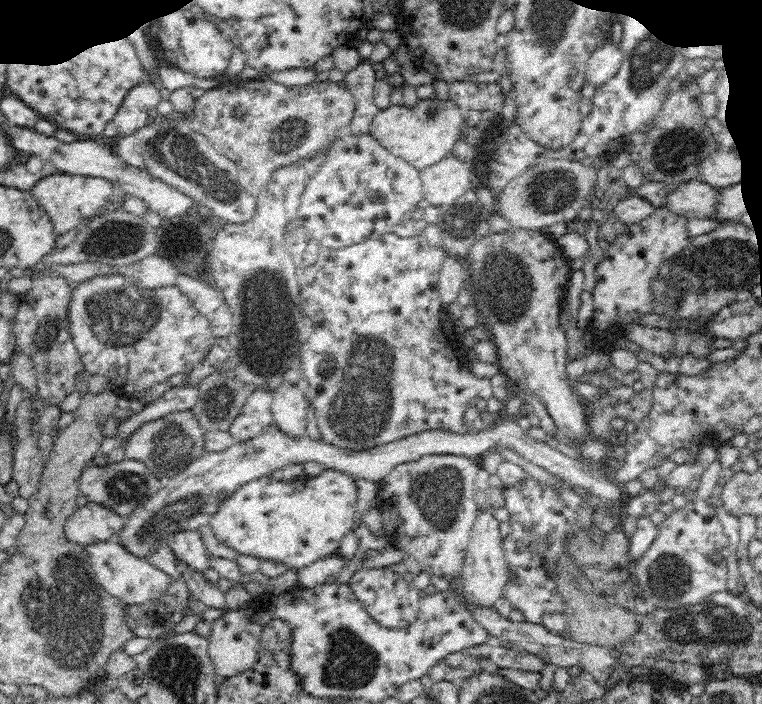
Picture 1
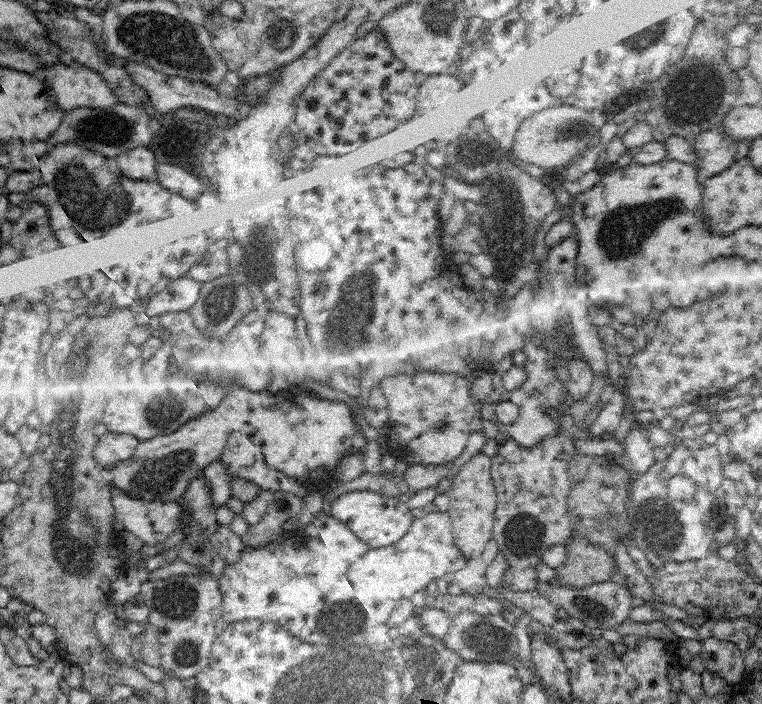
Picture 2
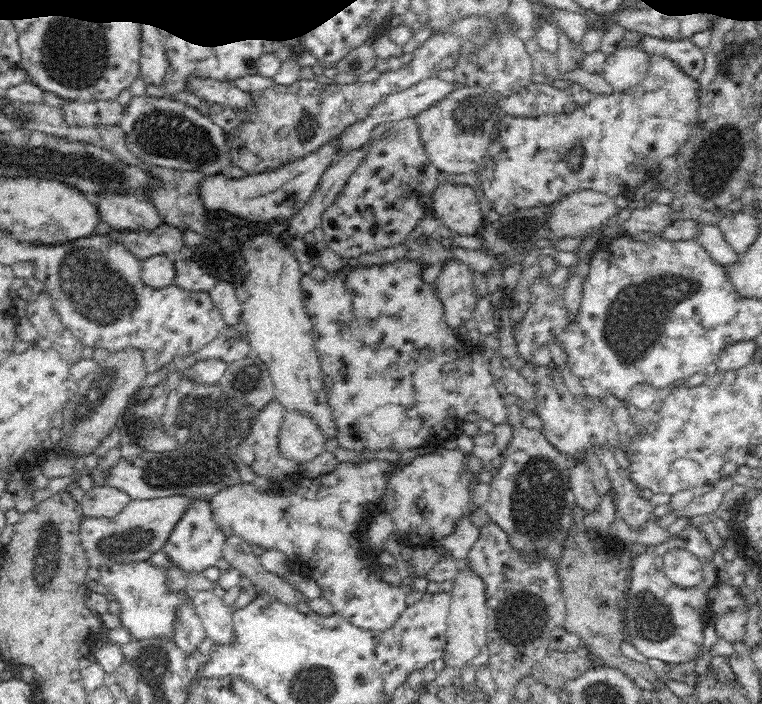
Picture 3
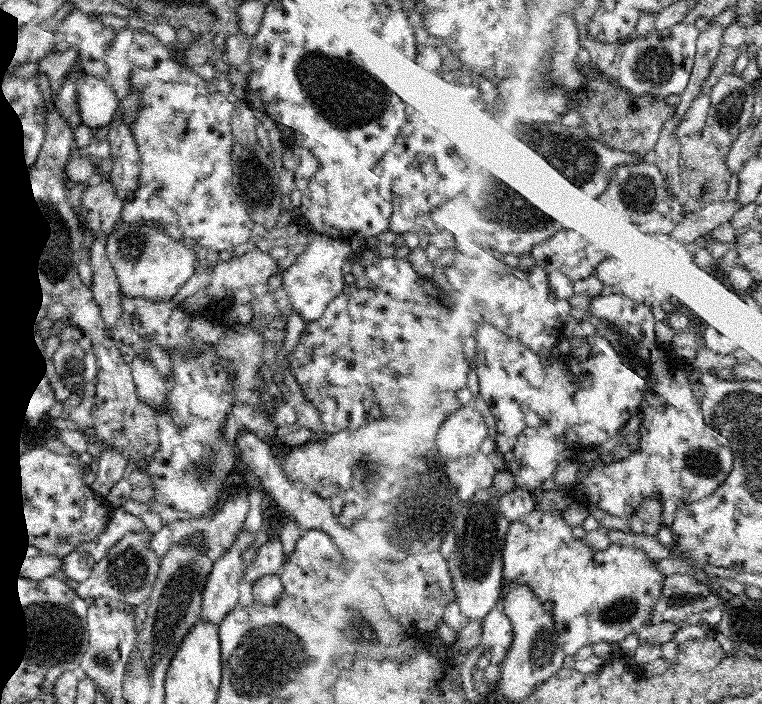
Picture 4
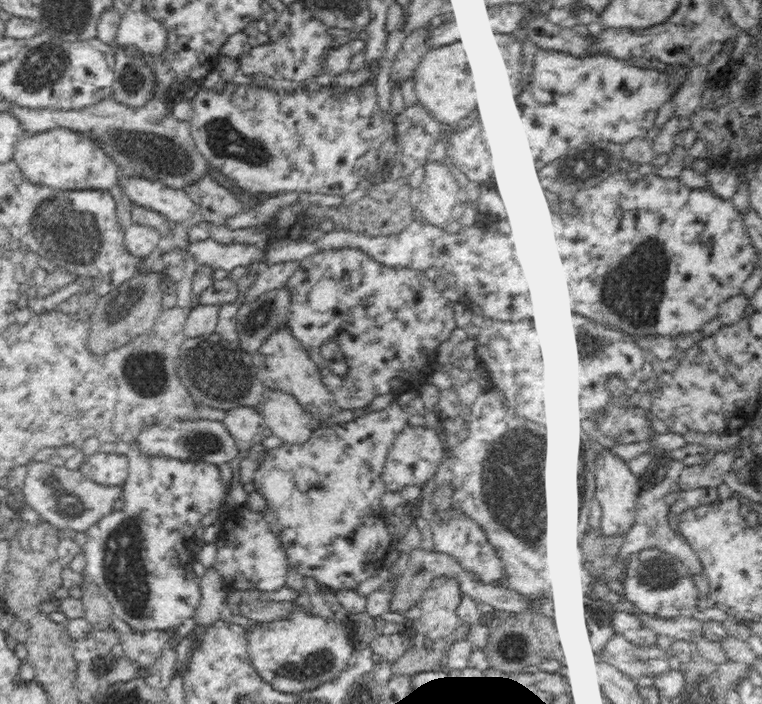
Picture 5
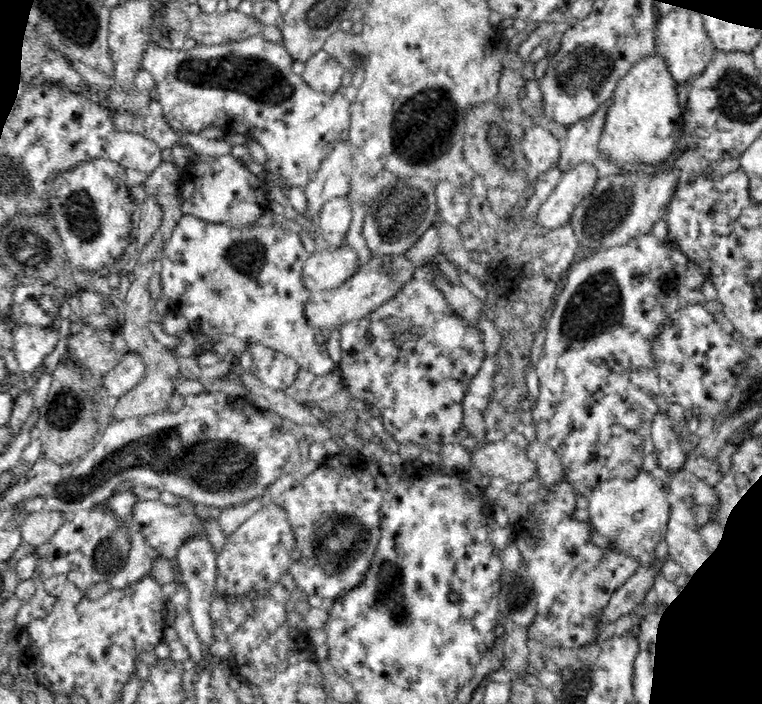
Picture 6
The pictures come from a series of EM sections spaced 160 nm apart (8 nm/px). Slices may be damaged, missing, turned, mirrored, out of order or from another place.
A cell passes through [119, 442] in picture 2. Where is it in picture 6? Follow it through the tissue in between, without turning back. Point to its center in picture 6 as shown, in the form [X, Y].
[321, 72]

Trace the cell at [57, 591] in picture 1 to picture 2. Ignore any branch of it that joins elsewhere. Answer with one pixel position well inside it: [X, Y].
[58, 556]

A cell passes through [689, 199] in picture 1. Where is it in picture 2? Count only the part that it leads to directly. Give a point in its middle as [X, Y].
[716, 151]

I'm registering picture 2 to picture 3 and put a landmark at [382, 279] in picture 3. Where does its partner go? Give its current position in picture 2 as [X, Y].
[364, 195]

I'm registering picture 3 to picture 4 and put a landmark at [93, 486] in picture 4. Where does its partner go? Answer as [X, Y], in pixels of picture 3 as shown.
[233, 89]

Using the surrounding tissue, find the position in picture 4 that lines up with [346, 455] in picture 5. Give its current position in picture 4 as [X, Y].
[515, 377]

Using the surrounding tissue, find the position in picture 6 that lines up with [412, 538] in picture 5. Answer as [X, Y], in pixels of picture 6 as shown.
[192, 355]

